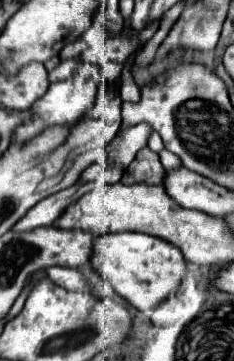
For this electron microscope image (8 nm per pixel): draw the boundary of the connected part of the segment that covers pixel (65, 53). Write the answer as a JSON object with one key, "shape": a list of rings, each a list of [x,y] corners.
{"shape":[[[74,41],[70,45],[66,45],[62,51],[60,51],[60,59],[72,59],[72,57],[78,57],[80,53],[84,51],[84,41]]]}

